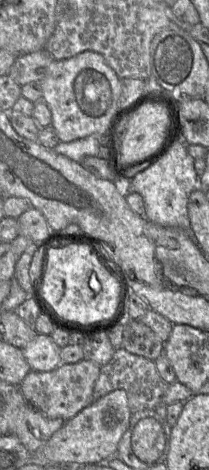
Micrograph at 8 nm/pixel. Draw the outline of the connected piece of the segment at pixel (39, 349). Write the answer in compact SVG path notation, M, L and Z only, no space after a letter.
M37 334L23 349L32 371L51 371L61 364L61 348L50 335Z

